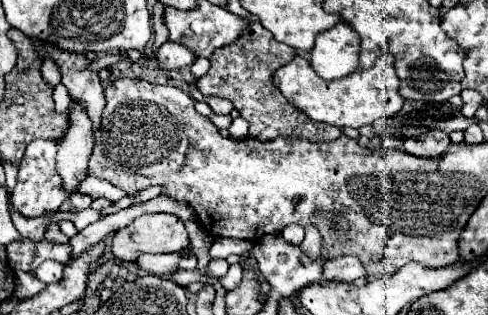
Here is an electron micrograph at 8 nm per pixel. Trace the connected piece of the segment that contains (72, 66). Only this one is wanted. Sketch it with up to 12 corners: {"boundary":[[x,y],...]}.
{"boundary":[[48,47],[72,99],[84,103],[94,129],[102,123],[104,89],[86,55]]}

